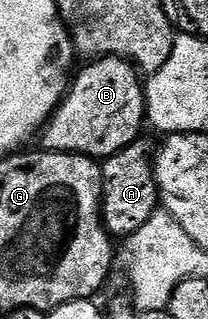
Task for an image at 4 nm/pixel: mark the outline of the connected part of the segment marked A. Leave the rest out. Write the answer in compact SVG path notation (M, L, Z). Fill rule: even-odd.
M137 140L122 152L103 159L104 201L102 217L104 228L113 239L123 240L129 234L138 232L146 220L155 214L160 206L160 190L156 186L155 169L150 168L150 150L144 140Z

